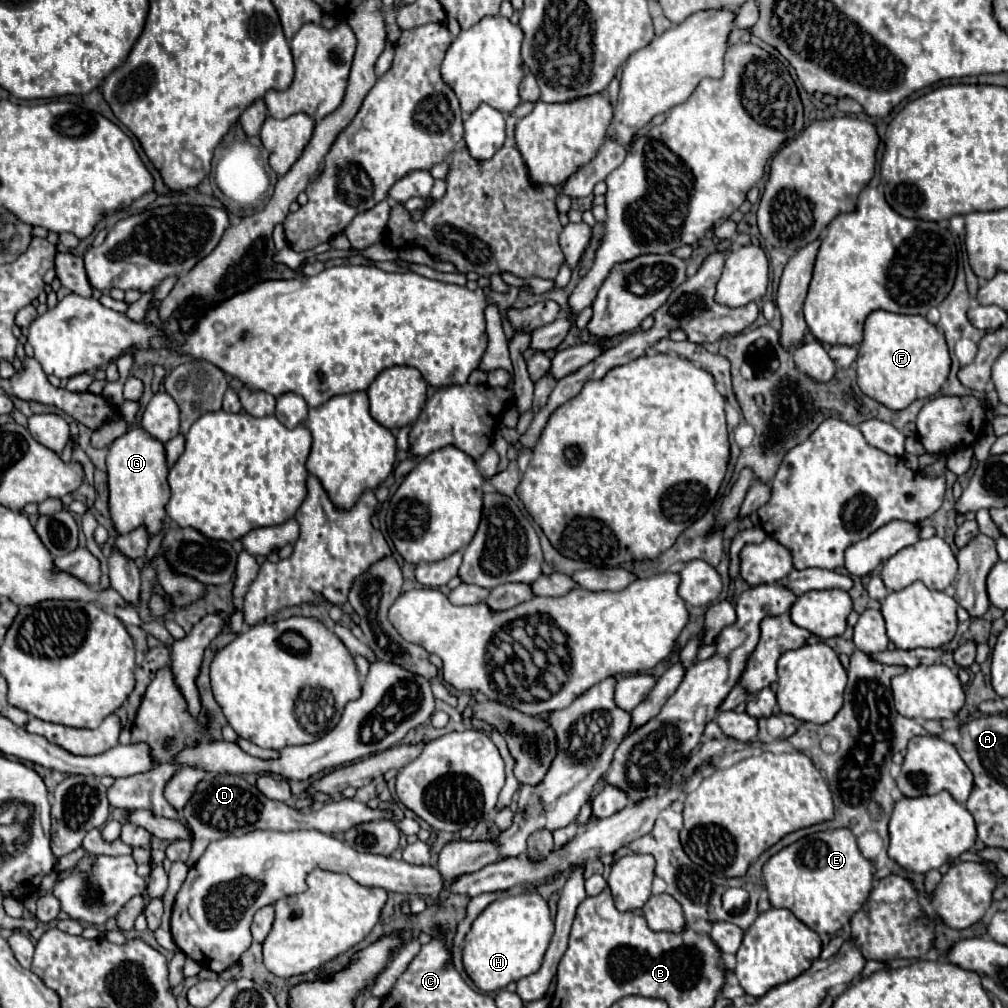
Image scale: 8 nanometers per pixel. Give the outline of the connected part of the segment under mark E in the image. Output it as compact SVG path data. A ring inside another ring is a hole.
M832 829L808 835L772 855L762 875L770 905L790 909L816 933L838 933L862 909L872 889L872 863L860 853L850 829Z

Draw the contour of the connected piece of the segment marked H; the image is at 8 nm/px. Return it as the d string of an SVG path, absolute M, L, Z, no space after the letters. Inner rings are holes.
M536 891L500 897L474 919L466 933L464 969L474 985L486 993L504 989L508 983L538 971L552 933L554 921L548 903Z

